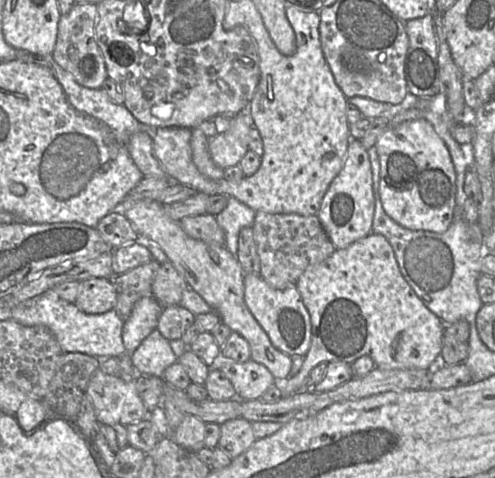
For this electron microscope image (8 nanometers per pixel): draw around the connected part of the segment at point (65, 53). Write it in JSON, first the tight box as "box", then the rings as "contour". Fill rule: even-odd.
{"box":[51,4,108,89],"contour":[[[75,4],[69,12],[61,15],[51,58],[68,71],[80,85],[91,89],[102,89],[108,75],[105,60],[95,38],[96,21],[96,4]]]}

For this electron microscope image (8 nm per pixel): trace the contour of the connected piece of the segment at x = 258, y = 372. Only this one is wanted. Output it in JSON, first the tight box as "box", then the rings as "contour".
{"box":[211,359,279,401],"contour":[[[220,359],[211,368],[220,370],[232,383],[236,397],[242,401],[260,400],[262,394],[274,384],[279,384],[271,372],[263,365],[253,360],[246,362],[236,362],[228,359]]]}

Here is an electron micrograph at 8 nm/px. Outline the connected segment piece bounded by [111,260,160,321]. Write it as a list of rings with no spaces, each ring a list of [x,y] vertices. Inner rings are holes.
[[[153,260],[111,278],[116,289],[114,310],[126,320],[135,303],[143,297],[153,297],[152,282],[160,263]]]

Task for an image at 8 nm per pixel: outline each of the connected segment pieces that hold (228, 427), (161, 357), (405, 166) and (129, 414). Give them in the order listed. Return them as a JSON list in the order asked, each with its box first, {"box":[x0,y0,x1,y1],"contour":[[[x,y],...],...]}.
[{"box":[217,417,256,459],"contour":[[[241,417],[221,424],[220,430],[217,448],[231,459],[244,453],[256,441],[252,423]]]},{"box":[130,329,178,378],"contour":[[[157,329],[152,331],[130,356],[136,374],[162,378],[165,369],[178,362],[169,341]]]},{"box":[375,119,456,232],"contour":[[[424,119],[386,129],[375,144],[380,162],[379,198],[385,213],[410,230],[445,232],[455,219],[456,171],[445,142]]]},{"box":[85,368,149,426],"contour":[[[99,368],[91,376],[85,394],[91,400],[100,425],[122,424],[128,426],[149,416],[138,394],[135,379],[124,380],[120,376],[107,375]]]}]

